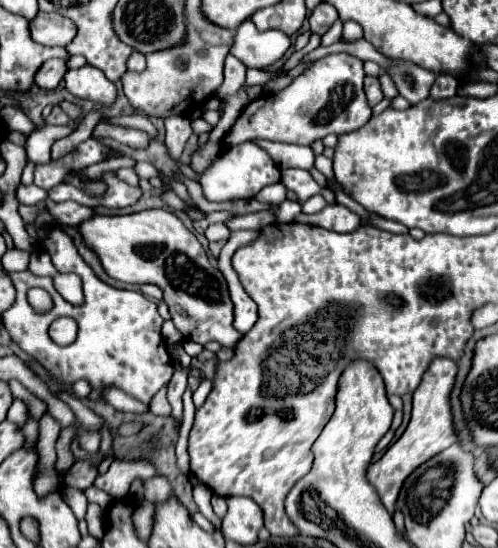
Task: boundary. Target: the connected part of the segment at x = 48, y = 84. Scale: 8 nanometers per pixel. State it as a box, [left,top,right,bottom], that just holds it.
[34,58,68,90]

